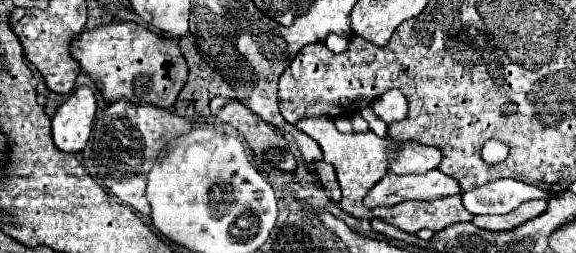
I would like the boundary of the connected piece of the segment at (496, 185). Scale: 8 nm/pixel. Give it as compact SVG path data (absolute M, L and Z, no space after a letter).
M497 179L463 193L463 205L473 215L503 215L529 199L549 201L551 195L541 187L519 183L515 179Z

